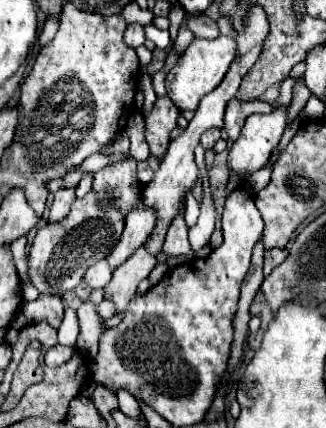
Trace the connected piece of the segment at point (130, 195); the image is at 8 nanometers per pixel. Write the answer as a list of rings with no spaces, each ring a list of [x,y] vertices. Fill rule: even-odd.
[[[124,158],[108,164],[100,172],[94,174],[92,190],[96,192],[112,192],[116,206],[128,214],[134,208],[142,188],[136,176],[136,160]]]

